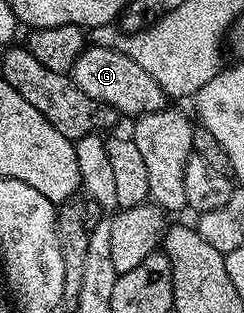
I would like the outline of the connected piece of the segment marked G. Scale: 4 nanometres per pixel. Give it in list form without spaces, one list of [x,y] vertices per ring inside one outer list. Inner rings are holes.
[[[92,44],[86,47],[74,62],[70,75],[77,87],[94,102],[108,103],[117,113],[131,118],[160,111],[168,104],[168,95],[160,88],[159,82],[148,75],[140,64],[132,60],[129,54],[106,46]]]

